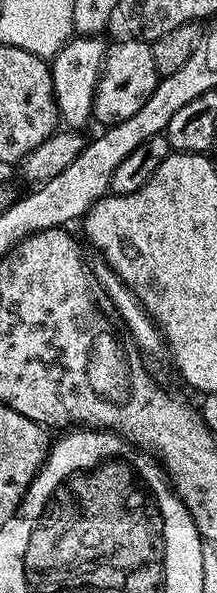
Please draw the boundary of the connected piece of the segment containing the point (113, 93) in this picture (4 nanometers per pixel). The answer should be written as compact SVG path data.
M124 39L117 41L112 48L110 45L106 49L103 58L103 69L99 71L99 81L95 87L95 97L93 98L93 106L91 107L91 115L94 123L99 123L99 126L120 124L121 122L125 122L125 118L133 118L133 114L137 114L137 110L141 110L141 106L145 106L145 102L149 102L153 90L157 87L161 79L153 62L151 44L146 40Z

